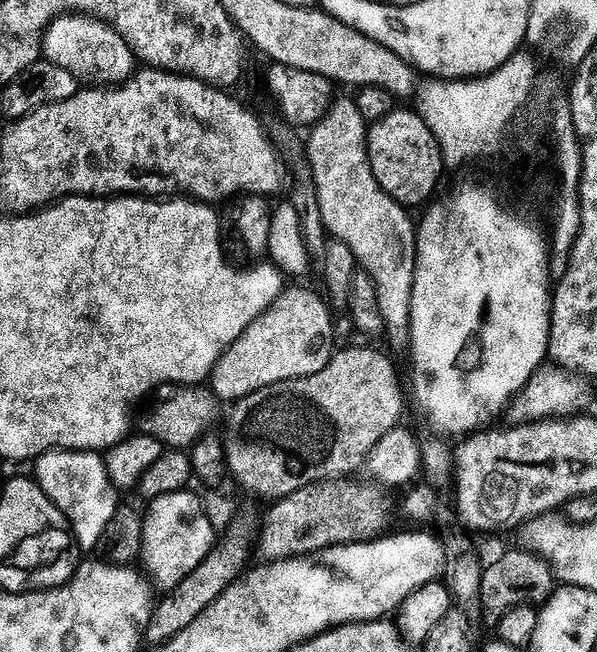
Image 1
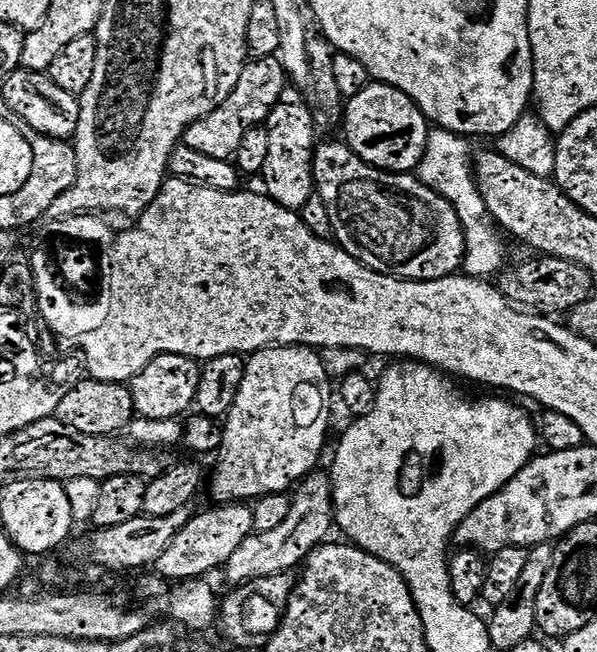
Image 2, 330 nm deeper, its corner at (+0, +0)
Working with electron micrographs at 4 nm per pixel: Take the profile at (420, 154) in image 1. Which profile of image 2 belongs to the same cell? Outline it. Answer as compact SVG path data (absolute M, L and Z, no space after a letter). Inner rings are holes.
M373 82L366 86L366 90L362 90L362 94L354 94L354 98L347 101L342 108L342 125L344 124L344 136L349 148L352 149L353 154L358 158L362 158L370 166L382 169L383 172L407 172L409 174L415 173L419 169L422 158L426 154L426 146L428 145L428 134L430 131L430 121L424 117L422 110L416 105L411 98L406 95L402 90L398 90L394 86L389 84L382 84L379 82Z

